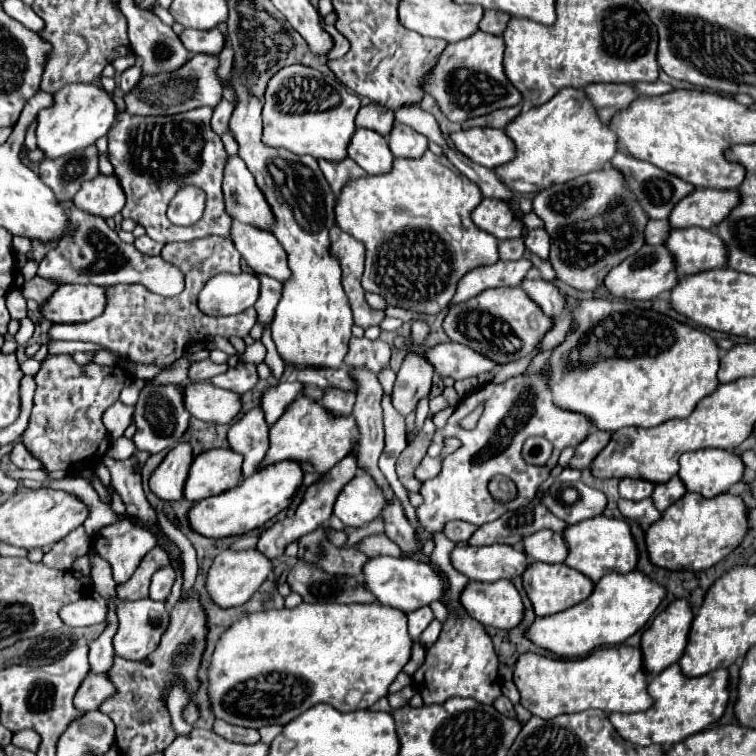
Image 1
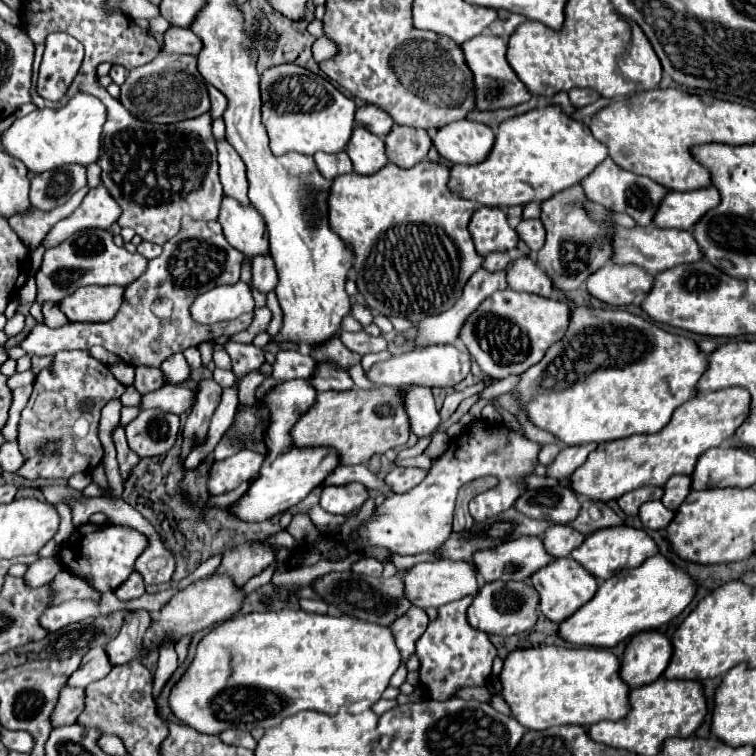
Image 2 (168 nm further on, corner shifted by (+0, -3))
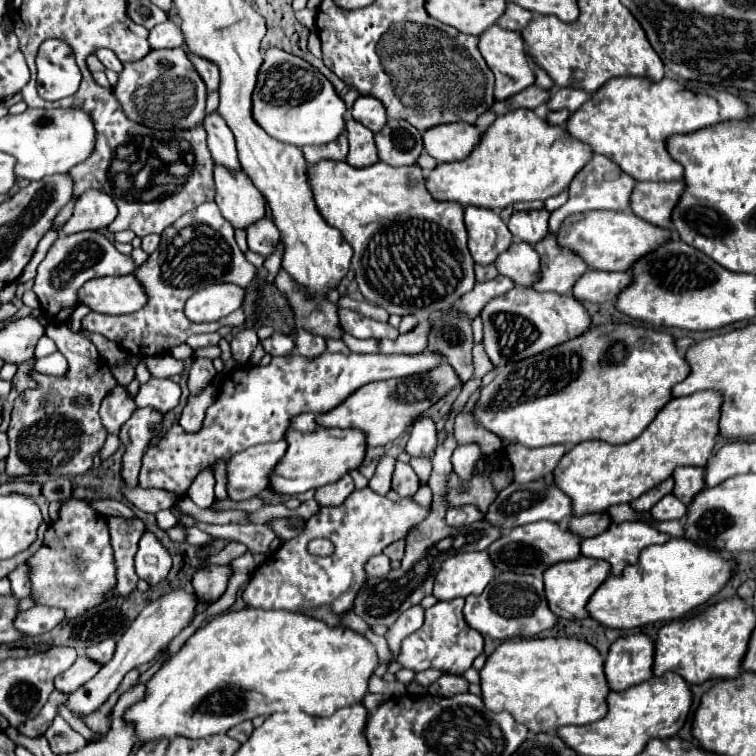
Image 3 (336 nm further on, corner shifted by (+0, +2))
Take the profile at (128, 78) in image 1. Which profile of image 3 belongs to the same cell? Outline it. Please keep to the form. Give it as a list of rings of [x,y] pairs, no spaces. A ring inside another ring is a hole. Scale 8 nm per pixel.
[[[99,49],[95,55],[97,55],[99,61],[105,65],[105,69],[111,69],[111,71],[115,71],[115,73],[121,73],[123,63],[121,63],[109,49]]]

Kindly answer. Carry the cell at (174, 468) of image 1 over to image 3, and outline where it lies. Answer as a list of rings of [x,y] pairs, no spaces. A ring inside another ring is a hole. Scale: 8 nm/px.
[[[195,359],[189,369],[189,393],[199,395],[215,379],[217,371],[209,359]]]

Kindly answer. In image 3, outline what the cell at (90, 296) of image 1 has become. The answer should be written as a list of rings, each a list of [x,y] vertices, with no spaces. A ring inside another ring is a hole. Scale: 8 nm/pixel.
[[[133,275],[91,279],[79,289],[79,305],[87,305],[91,311],[103,315],[135,313],[145,303],[145,291]]]

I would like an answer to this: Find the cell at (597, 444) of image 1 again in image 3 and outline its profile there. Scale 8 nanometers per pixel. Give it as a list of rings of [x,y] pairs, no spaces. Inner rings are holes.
[[[513,445],[507,451],[507,459],[515,473],[515,483],[527,483],[539,477],[553,473],[559,465],[561,457],[567,453],[565,445],[549,445],[549,447],[523,447]]]

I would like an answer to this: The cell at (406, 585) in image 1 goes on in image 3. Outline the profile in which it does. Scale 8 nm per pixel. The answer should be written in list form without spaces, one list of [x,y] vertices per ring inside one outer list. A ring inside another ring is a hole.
[[[487,551],[479,553],[457,553],[441,563],[437,571],[433,597],[449,601],[455,597],[481,595],[481,591],[495,577],[495,567],[489,561]]]

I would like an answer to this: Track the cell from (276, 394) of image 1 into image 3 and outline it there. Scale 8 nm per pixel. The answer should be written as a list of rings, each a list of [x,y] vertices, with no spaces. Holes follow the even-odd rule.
[[[313,413],[295,415],[291,419],[291,425],[289,425],[287,433],[285,433],[285,441],[287,441],[287,451],[269,475],[269,487],[277,495],[299,495],[299,493],[305,493],[309,489],[317,489],[325,483],[337,481],[347,471],[357,469],[361,465],[363,457],[365,457],[365,435],[361,431],[357,431],[357,429],[321,429],[321,427],[315,425],[315,415]]]

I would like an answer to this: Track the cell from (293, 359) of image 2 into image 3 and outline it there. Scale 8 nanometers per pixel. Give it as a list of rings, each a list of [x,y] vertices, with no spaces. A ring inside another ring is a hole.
[[[273,333],[269,339],[265,339],[261,343],[265,347],[265,351],[271,355],[271,357],[287,357],[289,353],[295,351],[295,341],[289,337],[289,335],[283,335],[283,333]]]

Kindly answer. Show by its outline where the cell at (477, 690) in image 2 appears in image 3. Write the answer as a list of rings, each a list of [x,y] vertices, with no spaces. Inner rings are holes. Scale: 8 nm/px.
[[[443,675],[429,687],[429,693],[437,697],[453,697],[457,693],[467,693],[467,691],[469,691],[469,681],[461,675]]]

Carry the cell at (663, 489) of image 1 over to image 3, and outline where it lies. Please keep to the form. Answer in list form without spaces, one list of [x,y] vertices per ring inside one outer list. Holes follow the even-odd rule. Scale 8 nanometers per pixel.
[[[677,467],[673,471],[673,479],[675,479],[673,495],[685,505],[689,505],[695,493],[705,487],[703,467]]]

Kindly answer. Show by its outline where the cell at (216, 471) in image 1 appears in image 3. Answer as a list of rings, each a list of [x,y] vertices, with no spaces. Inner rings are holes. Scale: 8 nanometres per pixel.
[[[287,443],[253,445],[241,453],[235,453],[227,463],[227,495],[231,501],[251,499],[259,491],[269,487],[269,471],[277,465],[285,453]]]

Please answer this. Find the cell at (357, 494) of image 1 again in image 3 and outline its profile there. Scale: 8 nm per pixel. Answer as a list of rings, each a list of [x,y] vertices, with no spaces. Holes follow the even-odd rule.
[[[343,475],[339,481],[333,481],[329,485],[323,485],[317,489],[315,493],[315,501],[323,507],[329,507],[329,505],[341,505],[351,493],[355,491],[355,485],[353,485],[353,479],[349,475]]]

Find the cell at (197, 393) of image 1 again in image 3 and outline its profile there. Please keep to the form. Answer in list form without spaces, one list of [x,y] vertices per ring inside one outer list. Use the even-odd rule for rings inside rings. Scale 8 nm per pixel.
[[[149,379],[141,385],[135,395],[137,407],[155,407],[161,413],[167,413],[179,405],[181,387],[173,379]]]

